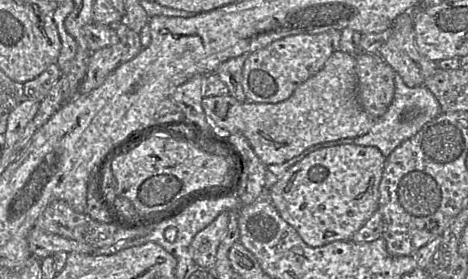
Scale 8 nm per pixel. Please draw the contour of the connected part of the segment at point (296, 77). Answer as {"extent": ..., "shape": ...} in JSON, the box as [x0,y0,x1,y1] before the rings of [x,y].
{"extent":[242,32,333,103],"shape":[[[324,32],[290,35],[250,53],[242,73],[247,99],[256,103],[278,103],[288,99],[300,84],[322,69],[333,52],[332,38]]]}

